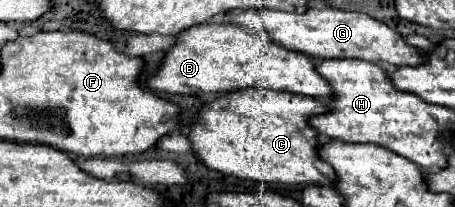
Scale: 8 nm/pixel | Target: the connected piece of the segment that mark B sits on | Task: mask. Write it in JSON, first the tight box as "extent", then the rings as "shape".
{"extent":[148,22,332,98],"shape":[[[214,22],[192,26],[178,36],[178,44],[168,50],[160,70],[148,80],[148,88],[192,96],[226,94],[244,88],[266,88],[312,98],[332,98],[330,84],[318,74],[310,56],[276,44],[264,30],[252,32],[236,24]]]}

